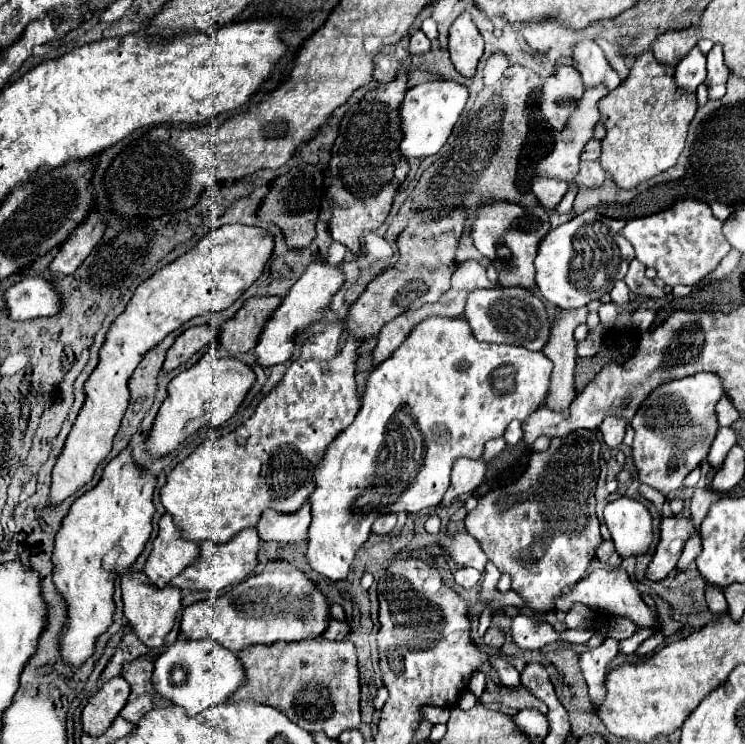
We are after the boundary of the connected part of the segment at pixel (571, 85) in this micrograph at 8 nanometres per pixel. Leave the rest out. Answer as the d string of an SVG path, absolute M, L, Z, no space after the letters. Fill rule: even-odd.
M559 67L555 75L545 81L539 97L539 109L553 131L561 131L561 127L565 127L565 119L569 117L573 103L581 97L581 91L583 81L575 67Z

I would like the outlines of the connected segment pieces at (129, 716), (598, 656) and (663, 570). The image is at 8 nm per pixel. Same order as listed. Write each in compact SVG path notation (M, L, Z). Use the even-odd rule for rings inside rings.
M135 659L135 661L129 661L123 665L121 669L121 677L129 683L131 687L131 695L129 695L129 701L127 705L121 709L121 717L129 723L137 723L145 713L153 711L153 709L159 709L159 707L165 707L165 705L171 705L169 699L165 699L163 695L159 695L155 689L153 689L153 683L151 683L151 675L153 675L153 663L149 659Z
M607 639L603 645L591 651L579 655L579 665L587 685L589 685L589 697L593 703L601 703L605 697L605 673L608 664L619 653L618 641Z
M677 515L677 517L661 519L661 539L645 571L649 581L661 581L677 567L683 545L691 533L695 533L695 525L689 517Z

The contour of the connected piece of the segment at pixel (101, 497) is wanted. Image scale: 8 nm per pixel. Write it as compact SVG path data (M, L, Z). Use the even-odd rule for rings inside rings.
M127 447L105 465L101 481L73 501L67 517L61 523L55 537L53 581L69 603L69 619L61 633L61 657L71 665L81 665L93 653L97 637L105 633L113 621L115 577L141 555L153 531L153 487L155 477L133 463L131 447ZM117 541L121 543L123 551L115 567L105 569L103 557L115 547Z

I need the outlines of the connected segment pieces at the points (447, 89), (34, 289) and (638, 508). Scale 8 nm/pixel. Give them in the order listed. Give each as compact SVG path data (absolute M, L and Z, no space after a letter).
M437 79L427 81L421 85L415 85L407 91L405 101L401 105L401 127L403 127L403 141L401 141L401 153L405 157L429 157L435 155L447 137L453 131L453 125L457 123L465 103L467 103L467 87L451 81L451 79Z
M37 275L21 277L5 291L3 301L11 321L53 317L63 309L63 301L55 289L55 283Z
M617 497L605 505L603 515L619 555L631 557L647 551L653 541L653 527L651 515L641 501Z

